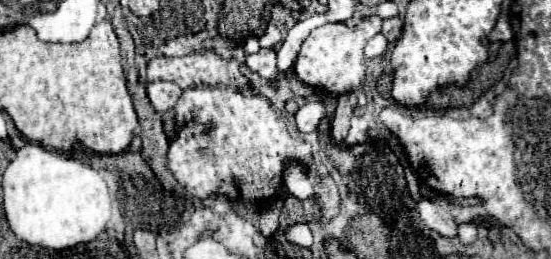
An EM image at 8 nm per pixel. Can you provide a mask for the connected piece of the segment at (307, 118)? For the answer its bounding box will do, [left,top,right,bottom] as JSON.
[296,101,324,133]

